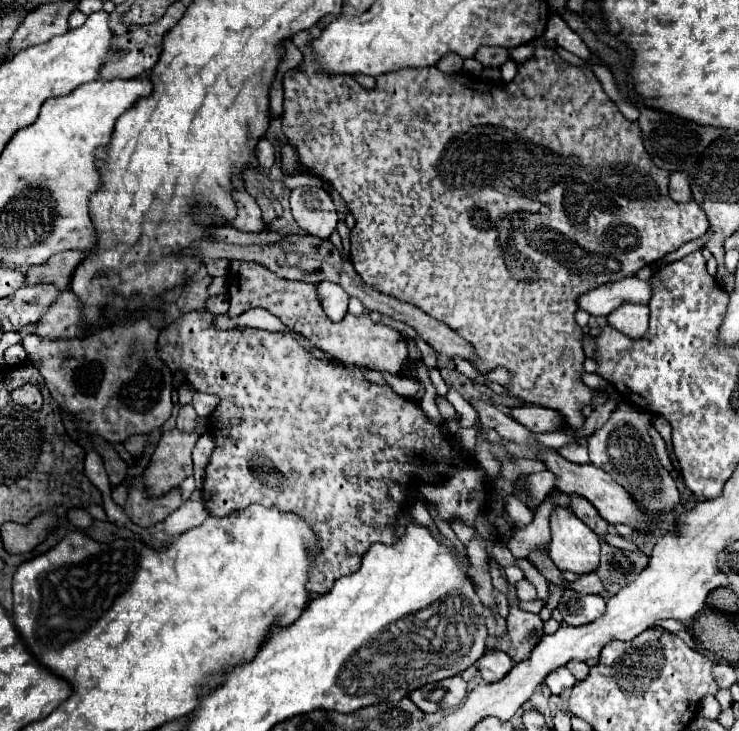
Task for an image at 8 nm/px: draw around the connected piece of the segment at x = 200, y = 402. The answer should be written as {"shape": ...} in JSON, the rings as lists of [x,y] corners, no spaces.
{"shape":[[[195,392],[191,403],[199,417],[207,417],[214,411],[218,402],[216,395]]]}

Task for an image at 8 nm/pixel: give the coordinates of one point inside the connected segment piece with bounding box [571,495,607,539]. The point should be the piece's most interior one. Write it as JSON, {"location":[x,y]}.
{"location":[581,507]}

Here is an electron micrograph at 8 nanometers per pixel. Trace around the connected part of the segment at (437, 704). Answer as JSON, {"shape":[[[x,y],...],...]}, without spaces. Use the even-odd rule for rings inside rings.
{"shape":[[[461,675],[429,683],[417,691],[413,691],[409,697],[411,701],[425,713],[437,713],[457,707],[467,695],[467,681],[463,681]]]}

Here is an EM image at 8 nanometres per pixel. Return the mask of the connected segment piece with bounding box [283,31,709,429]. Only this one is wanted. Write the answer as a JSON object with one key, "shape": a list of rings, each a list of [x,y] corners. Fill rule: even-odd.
{"shape":[[[299,31],[297,35],[291,37],[291,41],[303,51],[303,67],[301,67],[299,71],[295,71],[295,69],[293,69],[293,71],[287,71],[287,73],[285,73],[285,79],[283,79],[283,87],[285,87],[283,131],[285,131],[287,139],[289,139],[289,143],[291,143],[293,147],[297,147],[299,161],[305,165],[305,169],[307,169],[309,173],[319,175],[319,177],[325,179],[325,181],[331,181],[331,185],[337,189],[337,193],[339,193],[339,195],[343,197],[343,201],[347,203],[349,211],[353,211],[353,217],[355,217],[357,223],[355,223],[355,227],[351,229],[351,261],[353,261],[353,267],[355,267],[355,271],[359,273],[359,277],[361,277],[369,287],[377,289],[379,293],[391,295],[391,297],[395,297],[395,299],[399,299],[399,301],[403,301],[403,303],[411,303],[411,305],[423,309],[427,315],[435,317],[437,321],[445,323],[445,325],[451,327],[453,331],[457,331],[457,333],[459,333],[465,341],[469,341],[469,343],[475,347],[475,351],[481,355],[481,365],[477,367],[481,373],[487,373],[487,371],[495,369],[497,365],[507,367],[507,369],[513,373],[513,381],[507,385],[509,395],[519,397],[519,399],[525,399],[525,401],[531,401],[531,403],[535,403],[535,405],[543,405],[543,407],[555,409],[555,411],[559,411],[559,413],[567,419],[569,427],[579,429],[579,427],[585,423],[585,417],[583,417],[581,409],[591,403],[591,389],[581,381],[581,375],[585,373],[585,369],[583,369],[585,353],[583,353],[583,345],[581,345],[581,341],[583,341],[583,331],[581,331],[581,327],[579,327],[577,321],[575,321],[575,311],[579,309],[579,305],[577,305],[579,295],[583,295],[583,293],[587,293],[587,291],[593,291],[595,287],[601,287],[601,285],[605,285],[605,283],[619,281],[619,279],[625,279],[625,277],[633,277],[641,267],[659,261],[661,257],[665,257],[667,253],[679,249],[683,243],[687,243],[687,241],[691,241],[691,239],[703,237],[705,231],[709,229],[705,211],[703,211],[703,209],[699,207],[699,203],[695,203],[695,201],[689,201],[689,203],[675,203],[675,201],[669,197],[669,175],[671,175],[671,173],[669,173],[669,171],[663,171],[663,169],[659,169],[659,167],[655,167],[655,165],[651,163],[649,155],[647,155],[645,149],[643,149],[643,141],[641,141],[641,137],[639,137],[639,135],[641,135],[639,125],[633,123],[633,121],[629,121],[629,119],[625,119],[625,117],[619,113],[619,109],[615,107],[615,103],[603,93],[603,87],[601,87],[599,79],[595,77],[595,73],[593,73],[591,69],[587,69],[587,67],[573,67],[573,65],[561,61],[557,55],[553,55],[555,49],[543,47],[543,37],[541,37],[541,43],[535,45],[535,57],[531,57],[529,61],[525,61],[525,63],[519,65],[519,71],[517,71],[517,75],[515,75],[513,81],[503,83],[503,85],[487,85],[487,87],[481,85],[481,87],[475,87],[475,89],[469,87],[469,85],[465,85],[465,83],[461,83],[461,77],[459,77],[459,75],[447,75],[447,73],[439,71],[437,67],[431,67],[431,69],[429,69],[429,67],[427,67],[427,69],[401,69],[401,71],[385,73],[385,75],[379,75],[379,77],[377,77],[375,89],[363,89],[363,87],[361,87],[353,77],[349,77],[349,75],[321,75],[321,73],[317,71],[315,63],[313,63],[311,57],[307,55],[307,43],[311,41],[309,31]]]}

